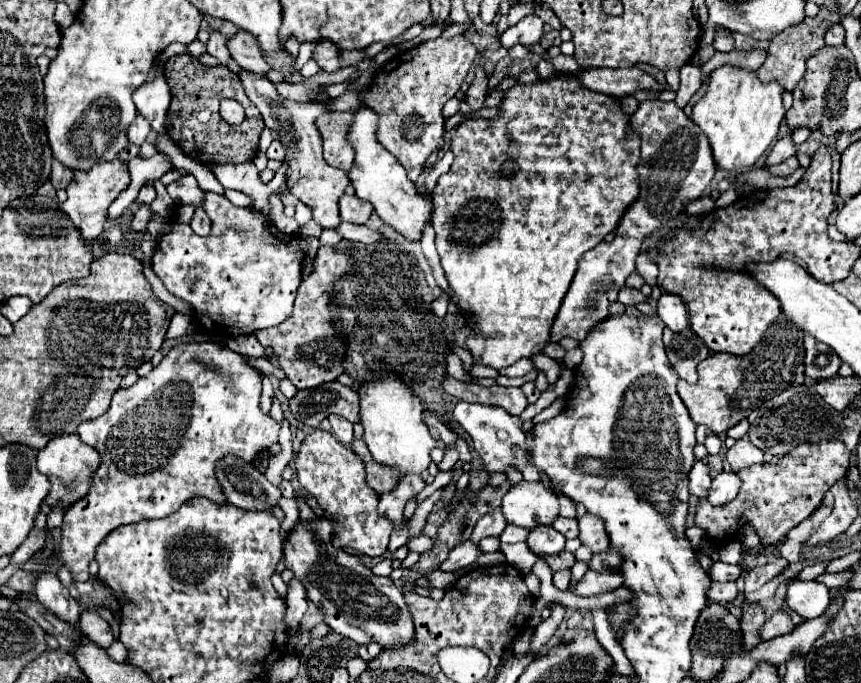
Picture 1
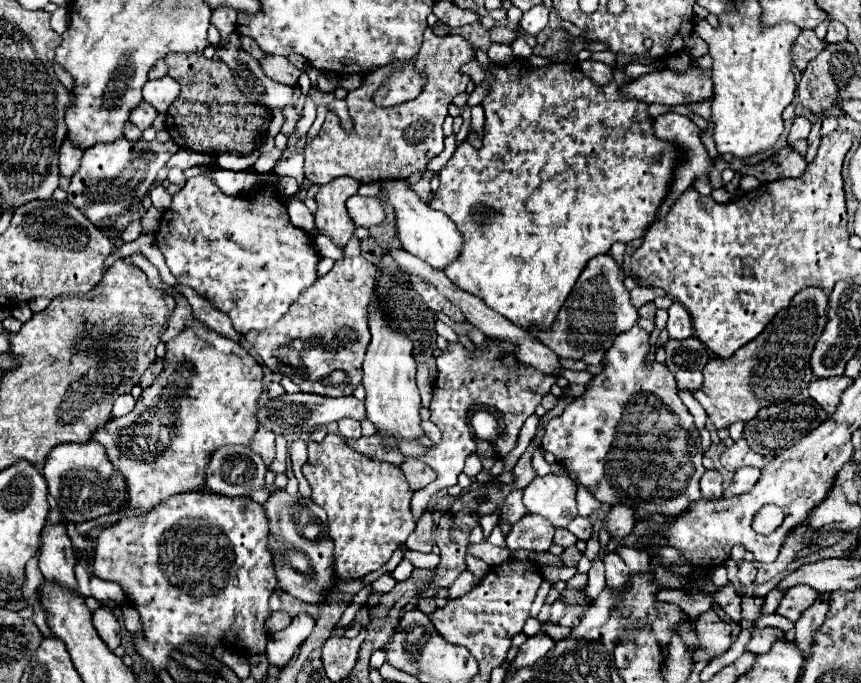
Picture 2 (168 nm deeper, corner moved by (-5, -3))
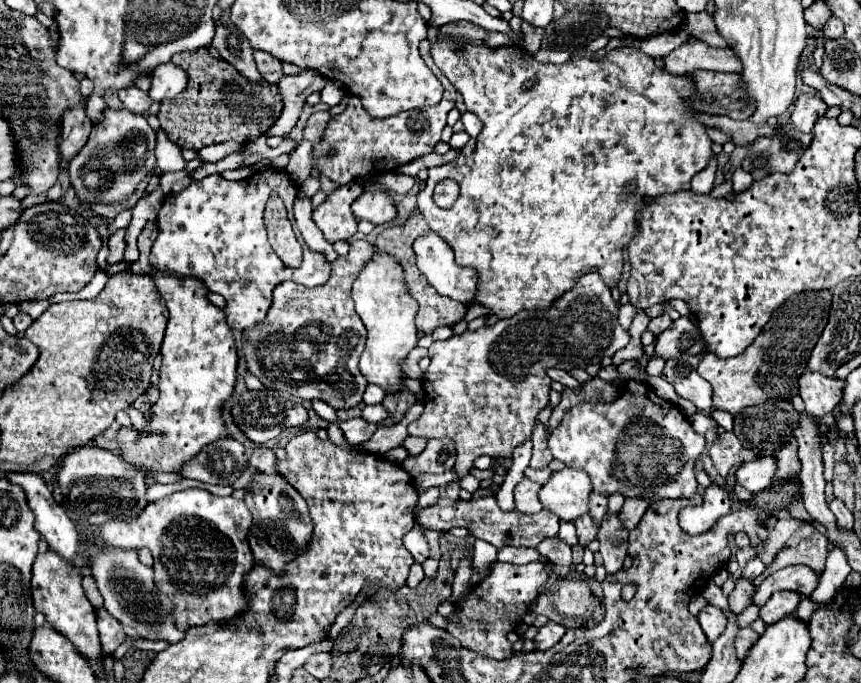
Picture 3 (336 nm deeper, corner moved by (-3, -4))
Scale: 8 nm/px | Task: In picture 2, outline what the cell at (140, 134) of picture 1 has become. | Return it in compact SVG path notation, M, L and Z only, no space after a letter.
M148 102L138 104L130 114L130 122L136 124L140 130L146 130L148 126L152 126L154 118L156 118L156 110Z

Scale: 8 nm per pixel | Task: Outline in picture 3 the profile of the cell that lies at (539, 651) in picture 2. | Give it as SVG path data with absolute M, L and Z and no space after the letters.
M548 621L544 627L540 627L538 635L534 637L536 649L538 649L538 651L552 649L552 647L560 641L560 637L564 635L564 631L566 631L566 629L564 629L562 625L558 625L558 623L554 623L554 621Z

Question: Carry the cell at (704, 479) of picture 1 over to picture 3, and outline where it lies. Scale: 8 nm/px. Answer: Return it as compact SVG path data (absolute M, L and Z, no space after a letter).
M716 483L704 489L704 503L700 507L686 507L680 511L679 524L688 533L704 533L718 517L730 511L728 491Z

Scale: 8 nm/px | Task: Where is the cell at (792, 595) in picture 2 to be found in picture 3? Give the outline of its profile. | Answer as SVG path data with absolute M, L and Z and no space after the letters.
M778 591L770 597L770 601L760 609L760 619L764 619L766 625L778 623L784 617L792 615L800 603L800 595L792 591Z

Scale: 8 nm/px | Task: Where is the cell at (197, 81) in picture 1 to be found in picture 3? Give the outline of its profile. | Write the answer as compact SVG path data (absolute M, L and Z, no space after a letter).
M208 49L178 53L172 57L172 63L186 69L188 85L174 99L162 103L158 119L168 139L182 149L198 151L206 145L230 139L238 143L252 143L272 127L282 111L282 97L276 85L244 79L230 63L208 55Z

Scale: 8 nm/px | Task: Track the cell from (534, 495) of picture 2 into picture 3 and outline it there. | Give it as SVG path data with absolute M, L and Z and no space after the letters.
M562 469L552 473L542 485L538 499L544 509L558 515L560 521L574 521L588 513L588 495L592 491L590 477L580 469Z

